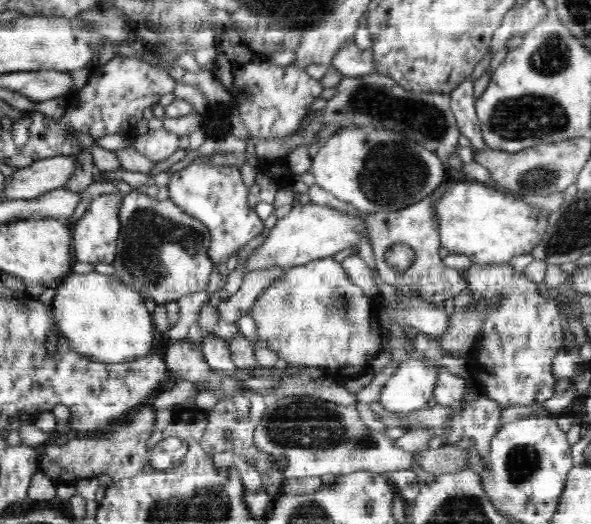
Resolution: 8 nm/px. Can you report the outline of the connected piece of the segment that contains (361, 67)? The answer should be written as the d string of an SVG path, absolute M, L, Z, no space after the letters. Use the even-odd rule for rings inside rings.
M346 41L346 46L336 52L332 59L332 66L340 73L348 77L364 77L364 75L372 75L376 73L376 65L374 65L374 54L369 50L362 51L358 49L356 44L350 45L350 41Z

